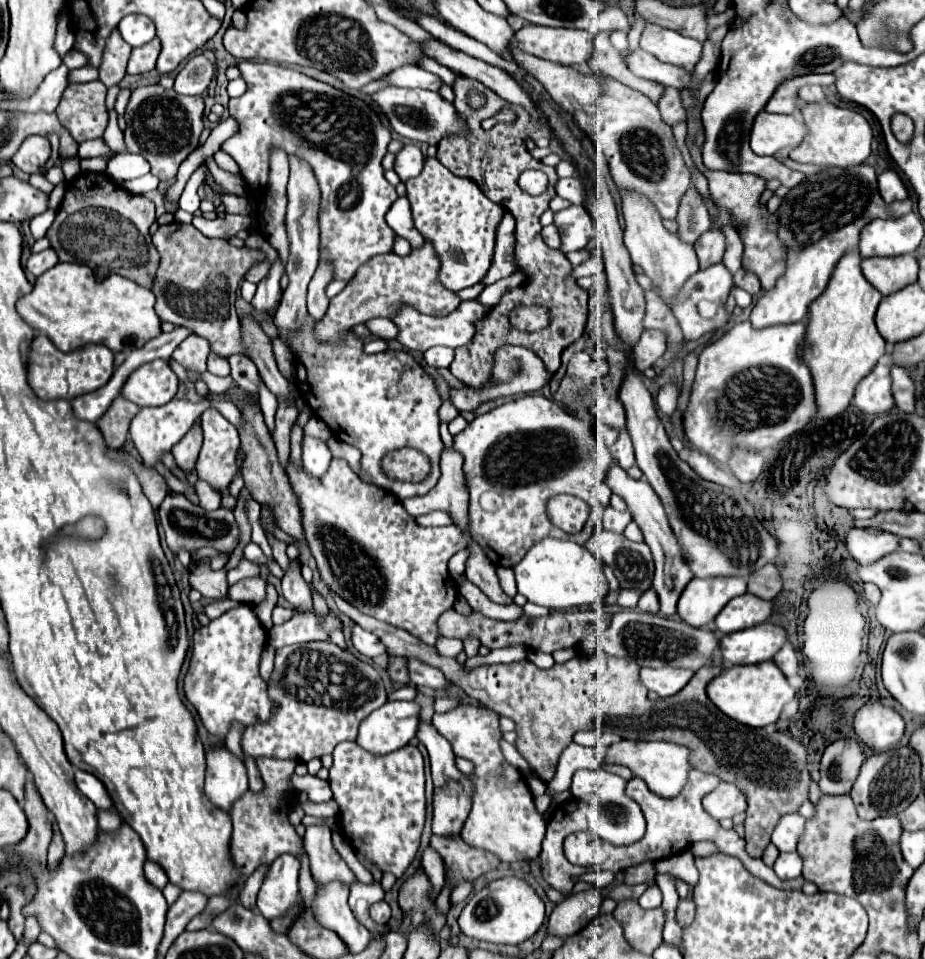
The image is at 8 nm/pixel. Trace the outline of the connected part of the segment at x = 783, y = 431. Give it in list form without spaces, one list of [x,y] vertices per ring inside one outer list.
[[[740,322],[734,324],[722,338],[718,338],[702,350],[688,406],[682,412],[682,430],[692,448],[714,460],[718,460],[720,454],[720,460],[726,460],[734,446],[744,446],[746,450],[762,452],[766,448],[776,446],[790,434],[802,430],[808,424],[808,420],[816,416],[814,386],[810,370],[804,366],[802,360],[804,332],[804,322],[772,326],[764,330],[754,330],[750,322]]]

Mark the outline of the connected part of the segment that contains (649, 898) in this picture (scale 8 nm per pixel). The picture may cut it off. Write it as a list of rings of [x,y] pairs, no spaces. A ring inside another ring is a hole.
[[[654,884],[654,886],[648,886],[648,890],[640,896],[638,904],[642,908],[654,908],[654,906],[660,906],[662,904],[662,894],[660,894],[660,888]]]

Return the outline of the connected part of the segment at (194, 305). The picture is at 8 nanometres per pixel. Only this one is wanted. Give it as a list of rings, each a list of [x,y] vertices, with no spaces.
[[[166,224],[158,226],[152,234],[152,242],[160,252],[160,268],[154,278],[156,314],[160,320],[176,326],[188,326],[194,334],[206,338],[210,348],[228,358],[232,354],[244,354],[240,342],[240,324],[234,308],[236,288],[252,262],[260,262],[264,254],[260,250],[244,250],[226,240],[206,238],[192,224]]]

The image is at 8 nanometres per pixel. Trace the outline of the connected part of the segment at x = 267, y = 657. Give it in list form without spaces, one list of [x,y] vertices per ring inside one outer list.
[[[266,644],[266,648],[262,650],[262,656],[260,656],[260,674],[264,676],[264,680],[270,678],[272,668],[274,668],[274,646]]]

